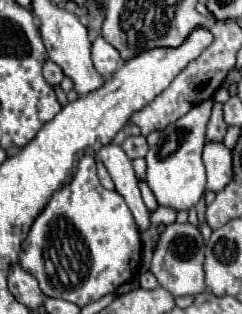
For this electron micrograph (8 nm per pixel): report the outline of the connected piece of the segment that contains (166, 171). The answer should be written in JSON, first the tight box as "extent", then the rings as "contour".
{"extent":[146,99,212,211],"contour":[[[206,99],[204,103],[198,103],[188,111],[184,117],[180,117],[176,123],[170,123],[162,135],[160,141],[150,147],[146,153],[146,183],[152,189],[156,201],[160,207],[172,207],[176,211],[188,211],[192,209],[204,189],[206,189],[206,173],[202,163],[202,145],[206,141],[206,123],[210,117],[212,99]]]}

